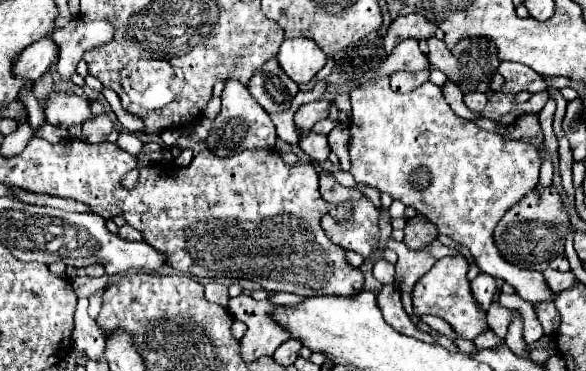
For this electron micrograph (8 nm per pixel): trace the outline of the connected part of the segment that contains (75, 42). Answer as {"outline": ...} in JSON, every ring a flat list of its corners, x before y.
{"outline":[[74,17,66,27,56,29,52,33,52,39,60,47,56,69,62,75,62,79,64,81,70,79,84,51,102,47,110,43,112,37,114,37,114,29,112,29,112,23,108,21,84,21,80,17]]}

